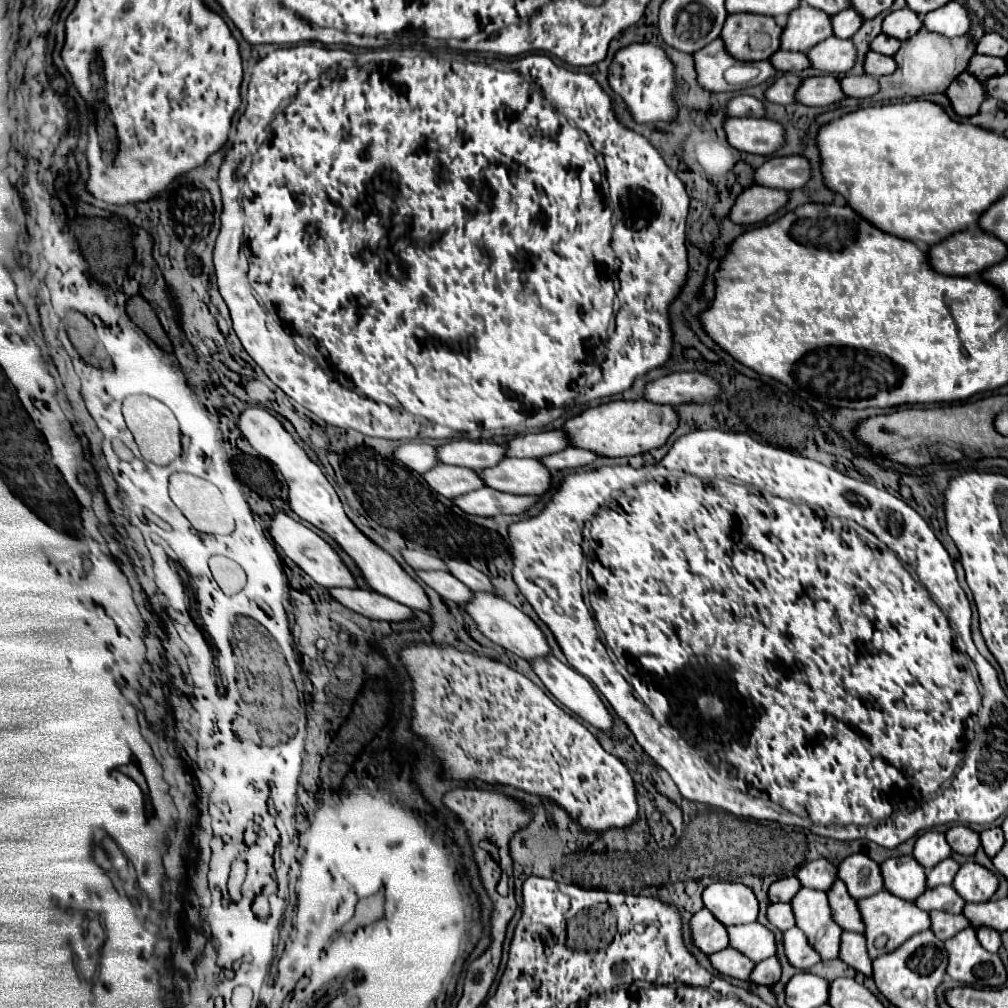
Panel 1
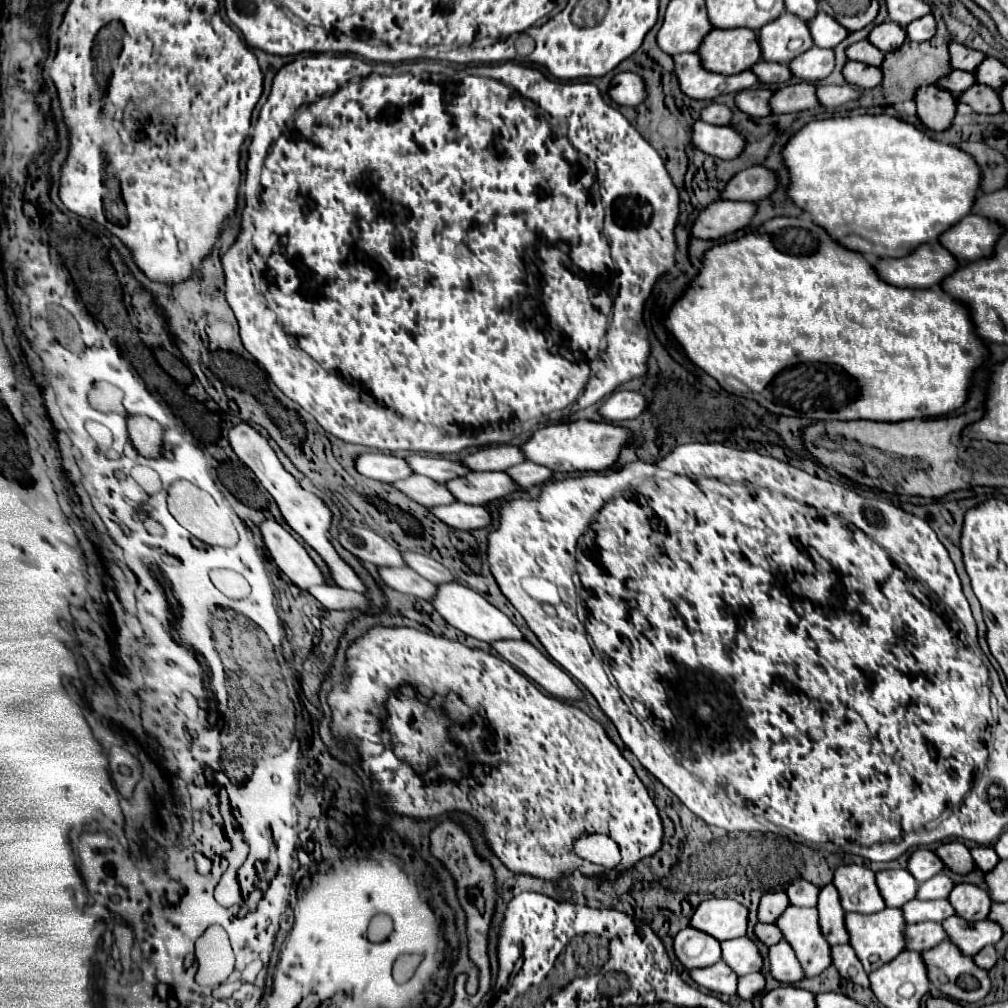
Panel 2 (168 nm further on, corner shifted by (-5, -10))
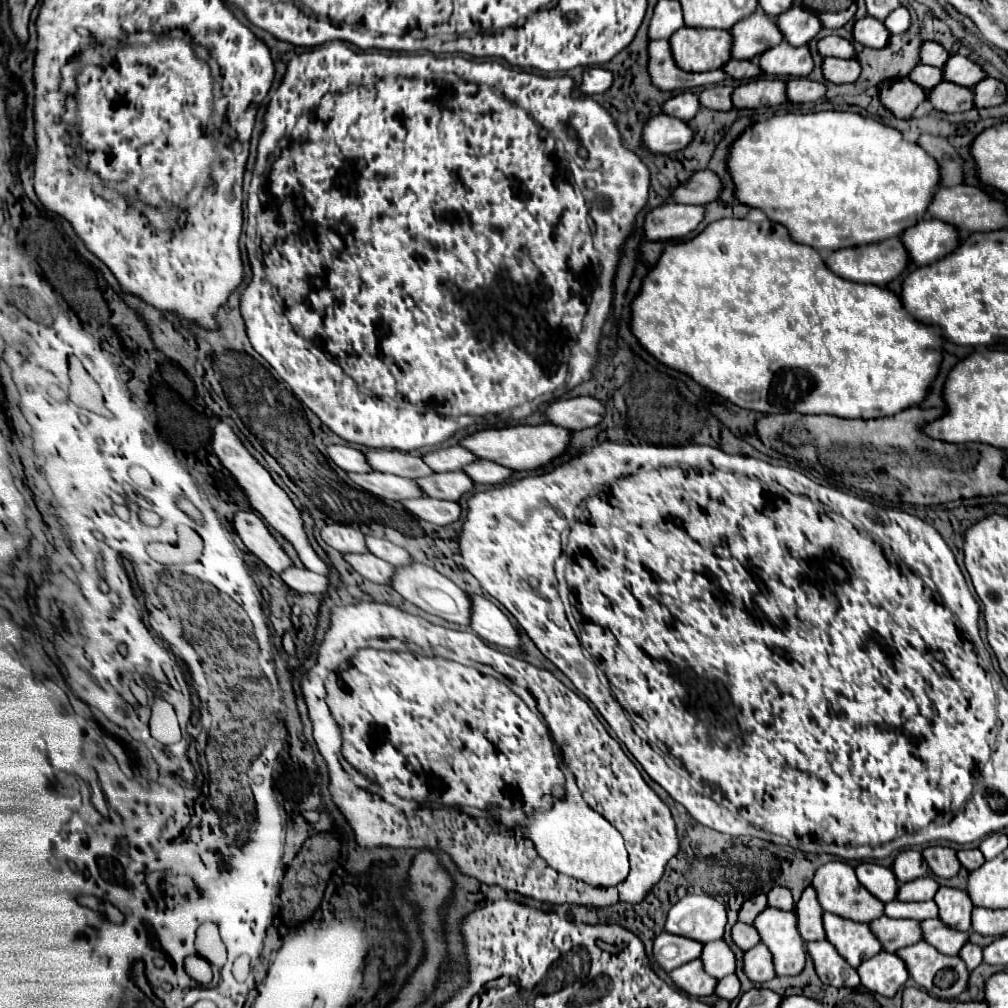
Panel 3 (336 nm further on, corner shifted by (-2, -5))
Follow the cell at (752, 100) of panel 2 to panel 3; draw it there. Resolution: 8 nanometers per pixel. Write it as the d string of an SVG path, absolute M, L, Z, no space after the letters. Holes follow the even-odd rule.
M709 86L699 92L699 102L709 110L731 110L731 92L729 86Z

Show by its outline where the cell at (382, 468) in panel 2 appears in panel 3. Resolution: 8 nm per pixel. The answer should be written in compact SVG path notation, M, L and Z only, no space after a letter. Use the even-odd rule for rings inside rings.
M327 446L327 456L345 472L371 472L361 450L351 446Z

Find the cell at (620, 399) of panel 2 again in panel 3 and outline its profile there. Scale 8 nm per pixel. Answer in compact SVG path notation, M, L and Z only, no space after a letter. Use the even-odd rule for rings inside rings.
M589 396L557 400L545 408L545 418L549 424L567 428L567 430L583 430L595 426L603 418L603 404Z

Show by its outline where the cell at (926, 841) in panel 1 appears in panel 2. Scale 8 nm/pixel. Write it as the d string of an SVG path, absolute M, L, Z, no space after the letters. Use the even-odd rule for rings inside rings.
M916 849L910 857L910 863L908 863L908 871L914 875L914 879L918 883L932 879L942 869L944 869L942 859L938 859L938 855L930 849Z

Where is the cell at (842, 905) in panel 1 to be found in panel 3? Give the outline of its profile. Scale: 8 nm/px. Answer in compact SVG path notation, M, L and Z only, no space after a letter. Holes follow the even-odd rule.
M809 886L803 890L801 900L797 902L797 924L799 924L799 934L803 936L805 942L825 940L821 918L823 918L823 910L815 898L813 886Z

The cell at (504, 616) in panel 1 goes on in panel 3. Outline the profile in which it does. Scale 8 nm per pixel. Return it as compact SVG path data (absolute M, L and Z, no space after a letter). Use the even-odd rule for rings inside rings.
M411 562L407 566L395 566L393 578L391 578L391 588L395 592L399 592L405 600L413 602L415 606L419 606L421 610L425 610L429 614L441 616L441 618L455 622L455 624L465 624L465 626L469 624L471 602L469 602L467 594L459 586L455 586L449 578L445 578L443 574L439 574L437 570L433 570L425 564Z

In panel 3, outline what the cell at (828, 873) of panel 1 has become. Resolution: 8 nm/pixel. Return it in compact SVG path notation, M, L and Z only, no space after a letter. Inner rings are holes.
M775 886L769 894L767 894L767 906L773 908L781 908L781 910L793 910L793 896L787 888L783 886Z

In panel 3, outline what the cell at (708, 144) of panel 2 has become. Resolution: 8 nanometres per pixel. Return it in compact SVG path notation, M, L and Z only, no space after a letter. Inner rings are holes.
M659 114L647 120L643 128L643 148L653 154L671 154L685 148L693 138L691 128L677 118Z

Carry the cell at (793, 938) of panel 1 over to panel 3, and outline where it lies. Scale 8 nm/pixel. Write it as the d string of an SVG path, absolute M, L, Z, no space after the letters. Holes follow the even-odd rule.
M757 944L755 948L751 948L743 954L743 972L755 984L763 984L763 982L775 978L773 960L771 960L771 954L765 948L765 944Z

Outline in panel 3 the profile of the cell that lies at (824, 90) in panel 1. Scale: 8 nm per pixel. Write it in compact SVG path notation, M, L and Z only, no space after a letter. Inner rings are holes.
M755 78L747 84L737 86L731 94L731 100L735 108L761 108L761 106L783 104L787 100L785 82Z

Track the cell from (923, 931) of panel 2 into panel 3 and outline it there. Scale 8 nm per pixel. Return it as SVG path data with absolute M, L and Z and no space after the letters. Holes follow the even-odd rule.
M881 916L869 924L875 938L881 940L885 952L897 952L899 948L911 946L921 940L921 928L915 920L893 920Z

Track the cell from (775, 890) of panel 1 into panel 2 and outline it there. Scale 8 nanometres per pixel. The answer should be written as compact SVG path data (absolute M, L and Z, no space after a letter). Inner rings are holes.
M784 891L778 893L766 893L760 899L760 909L758 909L758 919L762 923L776 923L780 913L784 913L784 909L790 905L788 897Z

